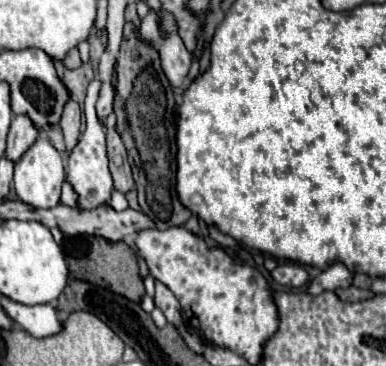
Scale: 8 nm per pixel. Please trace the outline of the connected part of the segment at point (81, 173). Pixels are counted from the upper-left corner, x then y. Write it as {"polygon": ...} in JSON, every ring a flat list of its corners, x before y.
{"polygon":[[95,76,89,86,87,86,87,98,85,98,85,118,87,118,87,126,85,132,81,134,77,146,71,150,69,158,67,158,67,176,65,180,73,186,75,194,77,194,77,206,79,210,93,210,97,206,103,206,105,202,109,202,111,198,111,190,113,190,113,180,111,180,111,172,107,168,107,146,105,146,105,130,97,120,95,114,95,102,99,98,99,90,101,90,101,80,99,76]]}

